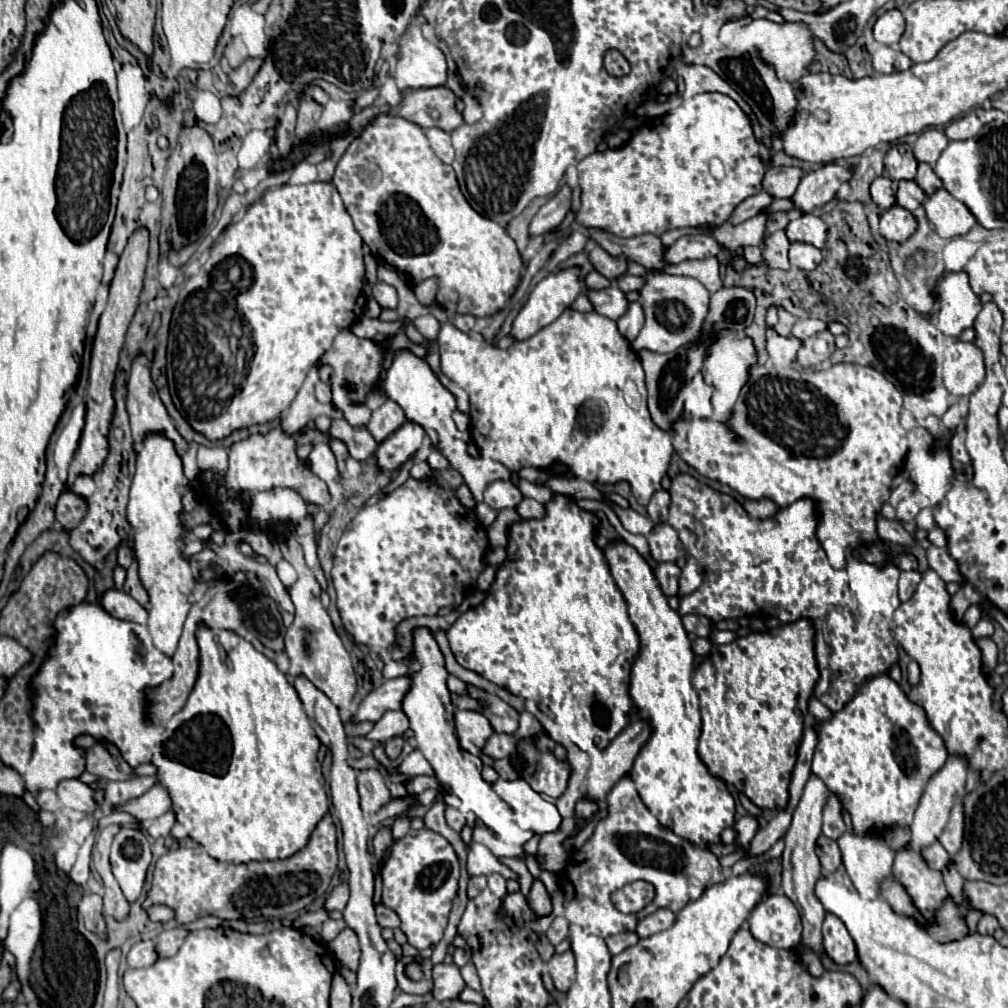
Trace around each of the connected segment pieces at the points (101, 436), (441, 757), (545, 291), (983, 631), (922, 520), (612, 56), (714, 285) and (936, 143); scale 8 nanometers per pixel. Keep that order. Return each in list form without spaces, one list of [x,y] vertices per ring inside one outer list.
[[[138,228],[122,256],[120,256],[120,264],[116,268],[116,276],[112,280],[110,286],[110,294],[108,294],[108,302],[106,308],[100,316],[98,322],[98,332],[94,338],[94,350],[92,350],[92,362],[90,362],[90,386],[88,386],[88,398],[86,398],[86,426],[82,432],[82,440],[80,446],[74,454],[74,460],[70,462],[68,468],[68,482],[74,482],[76,476],[80,474],[88,474],[92,476],[104,462],[106,454],[108,454],[108,428],[110,428],[110,420],[114,416],[114,398],[112,398],[112,382],[116,376],[116,368],[118,368],[118,354],[122,350],[124,344],[124,334],[128,330],[128,324],[136,312],[138,306],[138,296],[142,290],[142,278],[144,278],[144,270],[146,270],[146,262],[148,262],[148,230],[146,228]]]
[[[414,628],[412,640],[414,640],[414,650],[410,654],[410,660],[420,664],[420,670],[408,672],[410,690],[406,692],[406,698],[402,698],[402,712],[410,720],[410,728],[416,736],[418,750],[430,762],[440,782],[448,786],[488,786],[488,782],[484,782],[480,776],[480,770],[482,770],[480,758],[472,756],[470,752],[464,752],[458,746],[456,728],[454,728],[456,708],[450,702],[450,692],[446,688],[448,670],[444,668],[444,656],[434,640],[434,634],[428,628]]]
[[[568,268],[568,270],[562,270],[562,272],[556,272],[556,274],[550,274],[546,276],[544,280],[540,280],[536,284],[536,288],[530,292],[526,304],[520,308],[520,312],[516,314],[514,322],[512,322],[512,330],[510,330],[510,336],[514,340],[526,340],[530,336],[534,336],[540,328],[552,324],[572,302],[574,298],[582,292],[582,282],[578,280],[578,268]]]
[[[982,618],[982,620],[976,624],[976,628],[972,630],[972,634],[974,634],[974,638],[992,636],[992,634],[994,634],[994,624],[992,624],[988,618]]]
[[[924,508],[918,512],[916,516],[916,526],[918,528],[924,528],[924,530],[932,530],[934,528],[934,518],[932,518],[932,508]]]
[[[606,50],[604,54],[604,68],[610,76],[626,76],[630,72],[628,60],[618,50]]]
[[[716,256],[714,258],[704,258],[704,260],[690,260],[690,262],[664,266],[658,272],[696,278],[706,286],[708,292],[716,292],[716,290],[722,288],[722,280],[720,280],[720,274],[718,274],[718,258]]]
[[[924,130],[916,144],[914,144],[914,156],[918,162],[926,162],[926,164],[936,164],[938,156],[942,154],[942,150],[948,146],[948,138],[944,132],[940,130]]]

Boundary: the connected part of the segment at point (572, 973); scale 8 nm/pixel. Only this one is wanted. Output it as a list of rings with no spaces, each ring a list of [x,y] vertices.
[[[566,950],[562,954],[554,954],[548,962],[548,974],[552,976],[554,986],[560,992],[568,992],[576,978],[576,966],[574,966],[574,952]]]

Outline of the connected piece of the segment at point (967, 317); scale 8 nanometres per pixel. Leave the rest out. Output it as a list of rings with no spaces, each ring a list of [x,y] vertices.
[[[948,272],[940,278],[936,286],[936,296],[940,300],[938,326],[950,336],[960,336],[966,328],[974,326],[980,312],[980,300],[968,284],[964,272]]]

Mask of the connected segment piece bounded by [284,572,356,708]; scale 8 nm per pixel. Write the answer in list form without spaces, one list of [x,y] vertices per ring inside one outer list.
[[[308,572],[300,576],[290,590],[290,598],[294,602],[296,612],[294,612],[294,622],[290,624],[284,638],[286,642],[284,652],[290,656],[288,674],[306,676],[318,690],[322,690],[332,700],[332,704],[336,704],[338,708],[348,706],[352,696],[356,694],[356,676],[354,676],[352,660],[332,626],[328,612],[320,602],[320,584],[314,578],[314,574]]]

